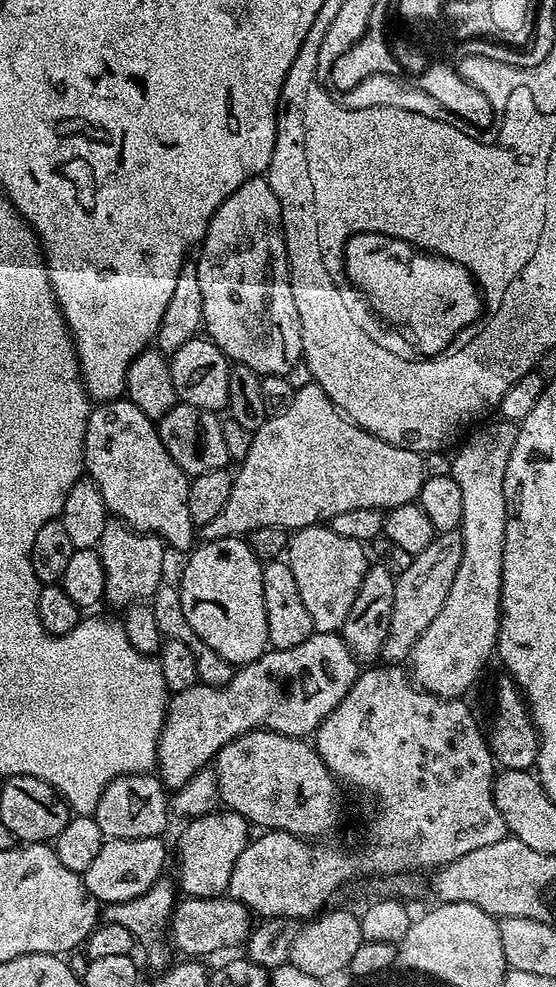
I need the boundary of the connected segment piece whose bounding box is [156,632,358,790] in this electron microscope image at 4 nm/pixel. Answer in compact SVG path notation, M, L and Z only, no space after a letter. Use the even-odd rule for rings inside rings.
M316 632L302 646L290 650L269 650L254 662L237 667L226 686L206 686L197 683L190 690L171 693L164 728L156 747L156 768L165 789L181 788L190 778L205 771L216 756L232 740L255 728L268 728L278 734L308 738L321 722L346 698L358 675L358 661L346 646L343 635L334 632Z

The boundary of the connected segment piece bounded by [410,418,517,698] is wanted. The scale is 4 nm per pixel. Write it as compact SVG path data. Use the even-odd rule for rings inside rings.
M503 418L497 419L497 424L485 423L485 428L477 427L472 437L461 446L456 452L456 457L452 460L452 468L450 474L454 478L454 482L458 482L458 487L462 489L462 522L458 529L461 536L464 537L464 546L462 548L462 562L458 566L458 574L454 574L454 582L450 586L450 594L446 598L446 602L442 602L442 610L438 610L438 614L434 617L434 622L430 622L430 626L426 626L426 630L422 630L422 634L418 638L418 642L414 642L412 654L410 657L410 676L417 688L423 688L425 692L434 694L435 696L443 696L445 698L460 698L465 694L464 691L475 682L480 676L480 671L488 664L488 659L493 659L496 651L496 635L500 629L500 595L502 594L502 546L506 542L506 518L508 517L508 507L506 506L506 494L504 493L504 479L506 478L506 462L510 462L510 450L514 450L514 442L516 441L517 425L513 421Z

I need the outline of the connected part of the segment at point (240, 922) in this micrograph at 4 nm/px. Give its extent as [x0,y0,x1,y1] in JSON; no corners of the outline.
[170,894,253,958]

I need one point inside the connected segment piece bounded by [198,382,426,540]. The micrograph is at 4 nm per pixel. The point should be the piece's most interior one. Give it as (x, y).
(305, 466)

